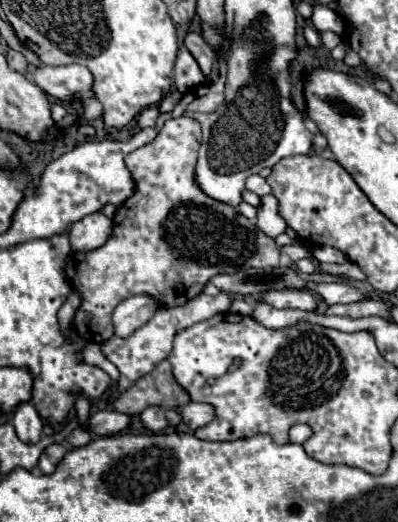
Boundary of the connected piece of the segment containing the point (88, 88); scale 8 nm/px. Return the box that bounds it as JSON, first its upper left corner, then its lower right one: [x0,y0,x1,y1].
[32,64,102,122]

